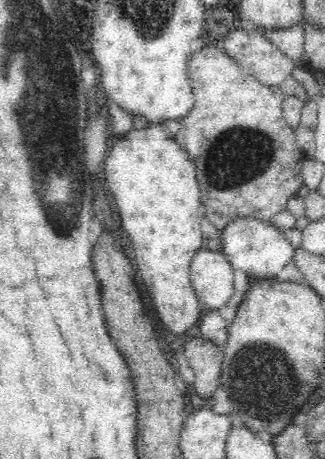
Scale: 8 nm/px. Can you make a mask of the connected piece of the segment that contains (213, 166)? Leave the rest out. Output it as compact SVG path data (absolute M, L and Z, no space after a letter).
M218 42L217 47L215 47L215 45L209 45L209 47L203 47L199 53L195 53L195 55L191 54L187 61L187 73L195 97L193 97L193 107L191 107L191 111L189 111L185 117L182 117L180 121L180 128L175 134L175 138L195 164L195 171L197 171L195 175L197 175L196 180L200 188L203 219L211 222L219 231L225 229L231 221L241 217L270 221L275 215L278 215L279 212L286 209L289 199L296 196L299 187L304 185L301 167L303 167L303 161L306 160L307 155L297 146L297 142L295 142L297 141L295 132L287 125L285 118L283 118L281 105L283 105L283 99L286 98L286 95L280 86L269 87L259 82L256 77L253 77L253 75L245 71L236 61L233 61L233 59L224 52Z

